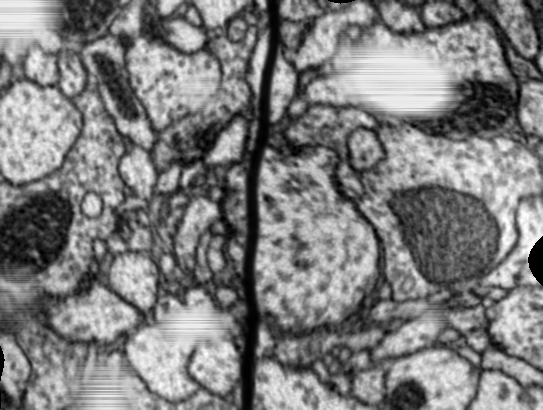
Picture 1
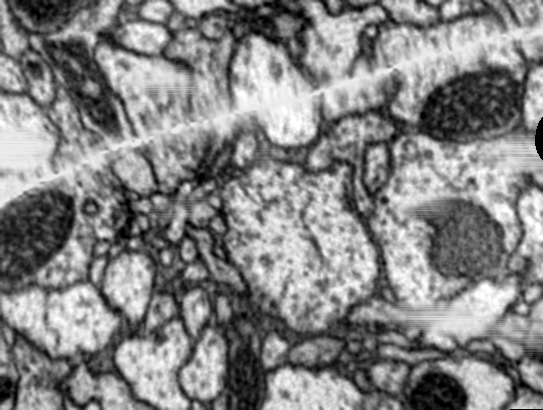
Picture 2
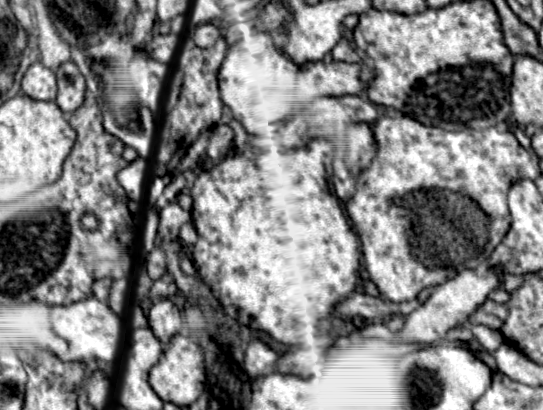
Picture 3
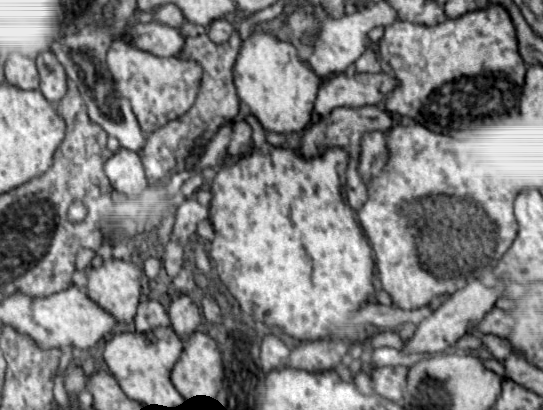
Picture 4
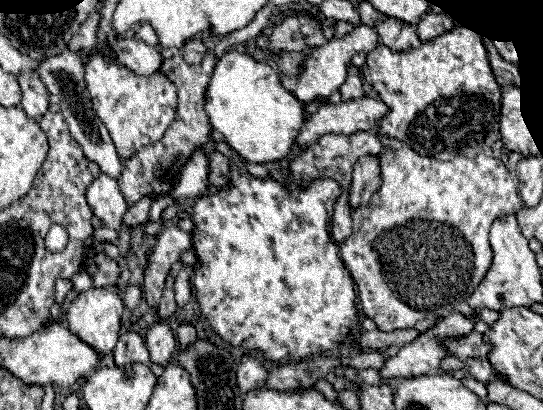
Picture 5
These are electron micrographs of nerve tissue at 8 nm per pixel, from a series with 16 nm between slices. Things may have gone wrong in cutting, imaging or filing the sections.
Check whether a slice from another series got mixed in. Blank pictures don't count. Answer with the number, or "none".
none

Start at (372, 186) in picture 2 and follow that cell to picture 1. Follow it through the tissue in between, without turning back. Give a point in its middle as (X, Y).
(365, 150)

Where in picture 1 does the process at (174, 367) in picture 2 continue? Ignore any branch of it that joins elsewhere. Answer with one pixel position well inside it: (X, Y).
(160, 353)

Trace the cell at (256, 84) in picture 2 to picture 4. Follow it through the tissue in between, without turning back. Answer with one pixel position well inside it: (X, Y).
(282, 91)

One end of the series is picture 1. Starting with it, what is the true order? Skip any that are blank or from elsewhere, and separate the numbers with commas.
1, 5, 4, 3, 2

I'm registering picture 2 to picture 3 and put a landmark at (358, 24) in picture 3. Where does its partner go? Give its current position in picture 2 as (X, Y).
(378, 36)

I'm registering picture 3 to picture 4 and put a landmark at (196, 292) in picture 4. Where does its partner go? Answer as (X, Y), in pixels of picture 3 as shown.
(178, 295)

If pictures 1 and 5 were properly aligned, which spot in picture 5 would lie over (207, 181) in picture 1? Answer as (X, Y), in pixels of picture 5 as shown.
(177, 213)

